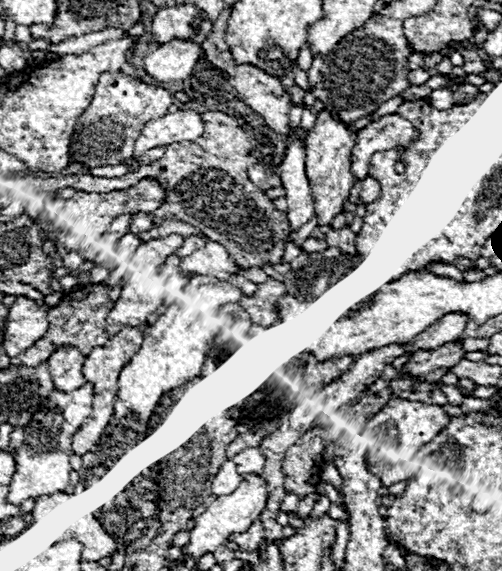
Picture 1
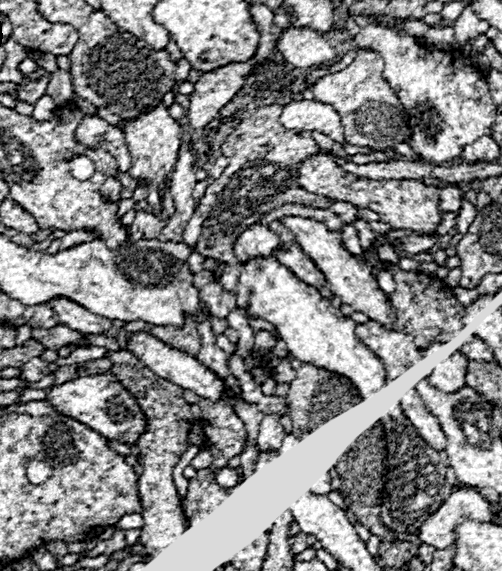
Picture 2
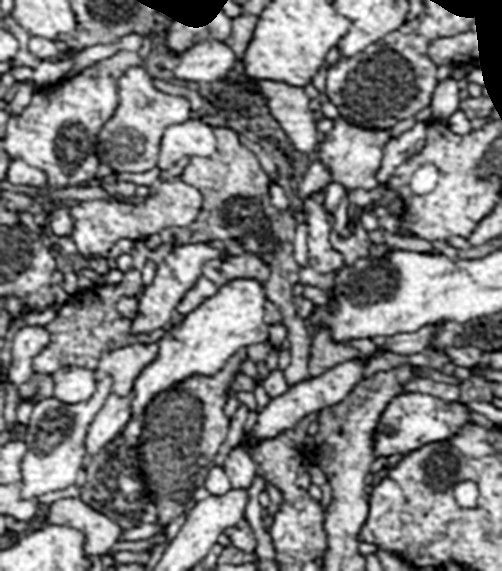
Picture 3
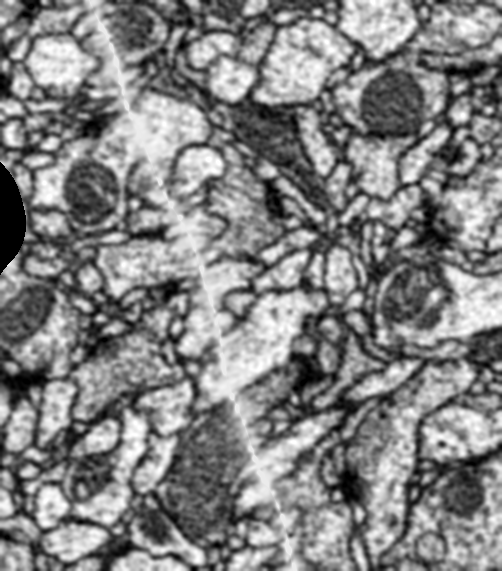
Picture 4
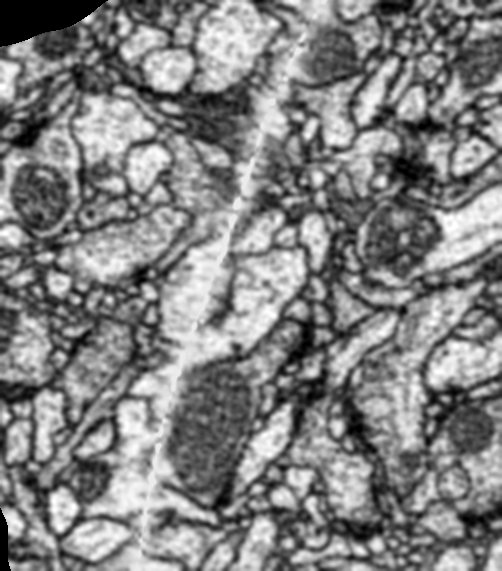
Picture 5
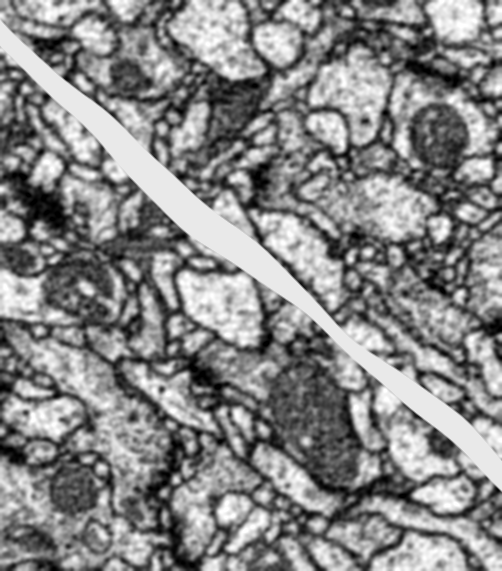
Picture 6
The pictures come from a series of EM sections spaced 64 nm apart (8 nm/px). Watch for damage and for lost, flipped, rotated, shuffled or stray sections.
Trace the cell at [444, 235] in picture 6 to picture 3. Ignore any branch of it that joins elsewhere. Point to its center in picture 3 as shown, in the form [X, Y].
[62, 224]

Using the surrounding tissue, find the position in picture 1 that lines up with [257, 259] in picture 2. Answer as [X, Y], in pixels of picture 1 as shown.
[216, 271]

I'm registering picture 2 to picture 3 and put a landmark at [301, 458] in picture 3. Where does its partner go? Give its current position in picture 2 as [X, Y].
[205, 435]

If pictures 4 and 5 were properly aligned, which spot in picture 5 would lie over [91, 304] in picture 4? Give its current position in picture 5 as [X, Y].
[61, 306]

